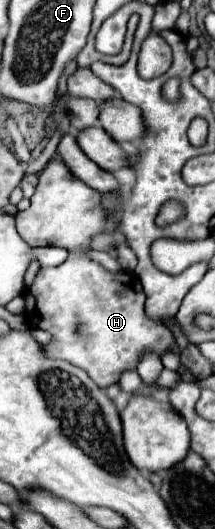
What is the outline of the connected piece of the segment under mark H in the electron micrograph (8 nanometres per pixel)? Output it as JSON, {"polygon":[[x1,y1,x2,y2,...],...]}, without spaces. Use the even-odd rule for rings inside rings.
{"polygon":[[52,158,48,166,42,170,38,180,38,190,32,196,32,204,28,210,16,214,16,228,18,234,32,246,62,246,69,252,69,257,60,266,40,268,34,284,26,288,26,318,30,326,46,330,54,336,54,340,44,346,46,354,50,358,68,360,70,364,86,370,98,386,108,388,110,384,118,382,118,376,124,370,132,370,138,366,140,354,144,350,154,350,156,354,164,354,168,348,174,352,180,352,172,332,146,316,144,312,144,290,134,274,112,274,106,268,102,268,98,262,88,257,88,250,92,242,92,236,101,232,108,221,108,214,102,208,100,194,94,194,90,186,86,186,82,180,78,180,70,168,60,160]]}

